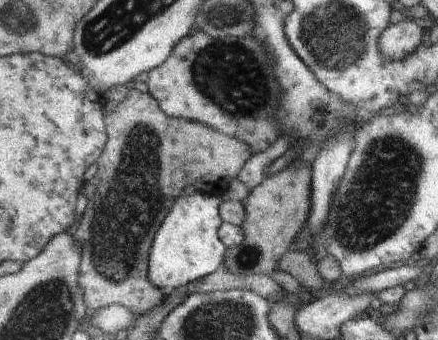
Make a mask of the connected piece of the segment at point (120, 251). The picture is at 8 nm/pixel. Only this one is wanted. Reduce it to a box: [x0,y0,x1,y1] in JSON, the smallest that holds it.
[73,85,253,315]

